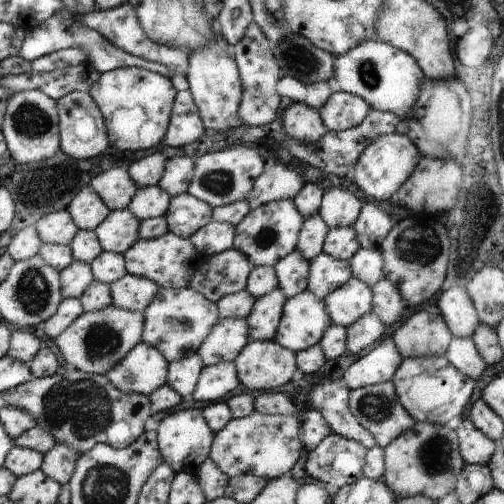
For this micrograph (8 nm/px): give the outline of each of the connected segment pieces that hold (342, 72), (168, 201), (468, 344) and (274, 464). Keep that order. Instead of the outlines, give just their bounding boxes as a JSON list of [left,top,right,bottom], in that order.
[[334,40,425,119],[130,184,172,222],[445,337,487,380],[213,411,300,480]]

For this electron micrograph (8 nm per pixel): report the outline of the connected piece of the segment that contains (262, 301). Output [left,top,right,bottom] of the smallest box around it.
[246,287,287,341]

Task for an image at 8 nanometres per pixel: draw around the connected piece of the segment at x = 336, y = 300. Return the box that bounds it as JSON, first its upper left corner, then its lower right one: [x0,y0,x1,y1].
[324,277,373,328]

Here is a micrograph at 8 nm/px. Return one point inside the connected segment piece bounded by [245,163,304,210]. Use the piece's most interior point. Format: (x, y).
(278, 182)

